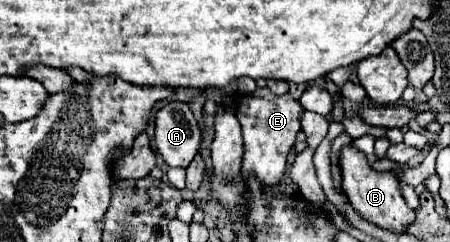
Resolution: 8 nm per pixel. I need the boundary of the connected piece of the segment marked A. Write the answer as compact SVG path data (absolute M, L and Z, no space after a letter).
M170 102L158 110L154 142L168 166L188 168L200 146L200 128L188 104Z

